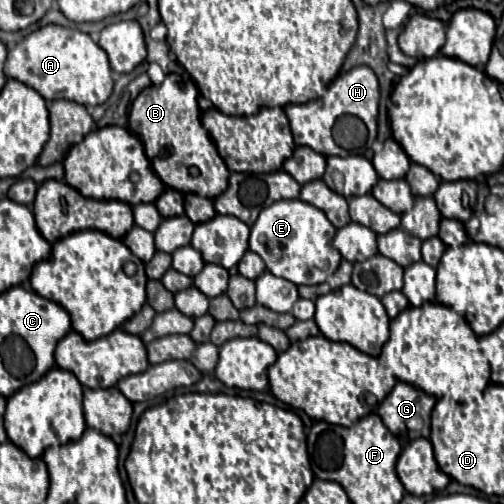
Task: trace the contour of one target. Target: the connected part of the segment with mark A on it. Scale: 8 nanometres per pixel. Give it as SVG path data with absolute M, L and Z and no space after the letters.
M44 26L8 50L4 74L34 88L44 100L62 98L82 106L104 104L114 86L106 52L88 34L64 26Z

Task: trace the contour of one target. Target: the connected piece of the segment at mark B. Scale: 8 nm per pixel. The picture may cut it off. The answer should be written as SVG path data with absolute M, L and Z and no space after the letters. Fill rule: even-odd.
M168 74L160 86L150 86L140 92L140 96L132 102L128 130L136 134L146 144L146 154L152 162L154 172L162 178L162 182L178 192L192 192L206 198L216 198L226 190L228 184L228 168L222 164L212 140L206 136L206 130L200 122L198 110L198 88L188 76ZM188 166L196 166L200 176L188 176Z

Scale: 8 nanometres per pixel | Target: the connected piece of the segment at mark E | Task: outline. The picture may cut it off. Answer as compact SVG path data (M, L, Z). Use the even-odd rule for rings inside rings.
M280 200L264 208L250 230L250 250L256 252L266 268L292 284L322 284L340 266L340 252L332 246L336 228L326 214L302 200Z

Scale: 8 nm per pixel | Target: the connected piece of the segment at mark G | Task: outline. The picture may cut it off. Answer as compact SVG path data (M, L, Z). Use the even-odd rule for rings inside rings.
M398 382L376 412L398 442L406 446L416 438L430 436L430 412L434 404L434 396L426 396L426 392Z

